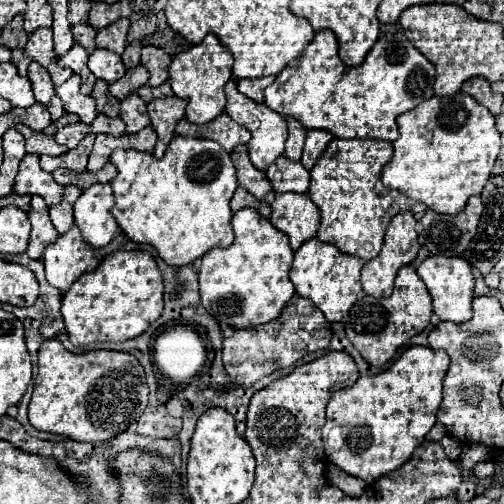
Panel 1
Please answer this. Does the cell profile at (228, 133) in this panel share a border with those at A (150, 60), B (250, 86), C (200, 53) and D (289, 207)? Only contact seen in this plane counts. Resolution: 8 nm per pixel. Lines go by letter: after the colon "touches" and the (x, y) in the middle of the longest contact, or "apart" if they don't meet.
A: apart
B: apart
C: touches (204, 123)
D: apart

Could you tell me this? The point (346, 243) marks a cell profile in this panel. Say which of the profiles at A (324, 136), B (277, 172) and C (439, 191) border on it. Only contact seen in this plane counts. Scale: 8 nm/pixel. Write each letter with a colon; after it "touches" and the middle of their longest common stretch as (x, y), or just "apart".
A: touches (321, 154)
B: touches (309, 181)
C: touches (381, 172)

